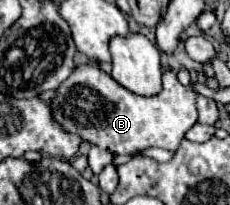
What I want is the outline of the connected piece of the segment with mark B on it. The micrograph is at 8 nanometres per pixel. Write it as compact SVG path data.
M94 64L76 66L68 80L58 86L56 98L50 100L54 118L82 140L116 154L136 154L146 146L178 150L184 134L196 124L196 92L182 86L174 72L164 72L162 92L156 96L138 96L120 86L112 76Z

